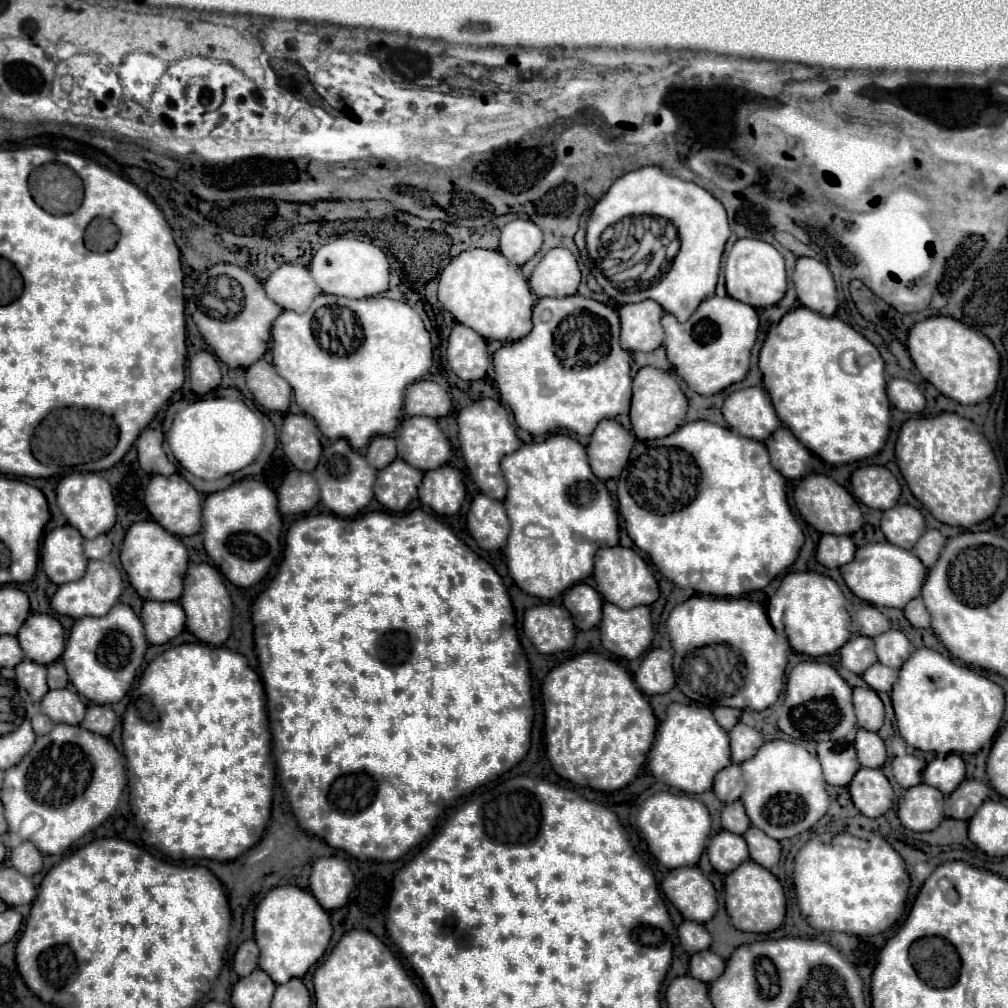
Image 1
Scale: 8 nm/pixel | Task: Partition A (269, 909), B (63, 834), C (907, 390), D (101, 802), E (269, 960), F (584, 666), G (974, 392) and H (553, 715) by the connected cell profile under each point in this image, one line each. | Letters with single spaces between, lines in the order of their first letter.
A E
B D
C
F H
G

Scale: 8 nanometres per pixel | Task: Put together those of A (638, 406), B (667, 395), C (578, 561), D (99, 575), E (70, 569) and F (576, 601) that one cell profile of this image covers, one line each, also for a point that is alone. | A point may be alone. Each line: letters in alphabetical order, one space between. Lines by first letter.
A B
C
D
E
F

